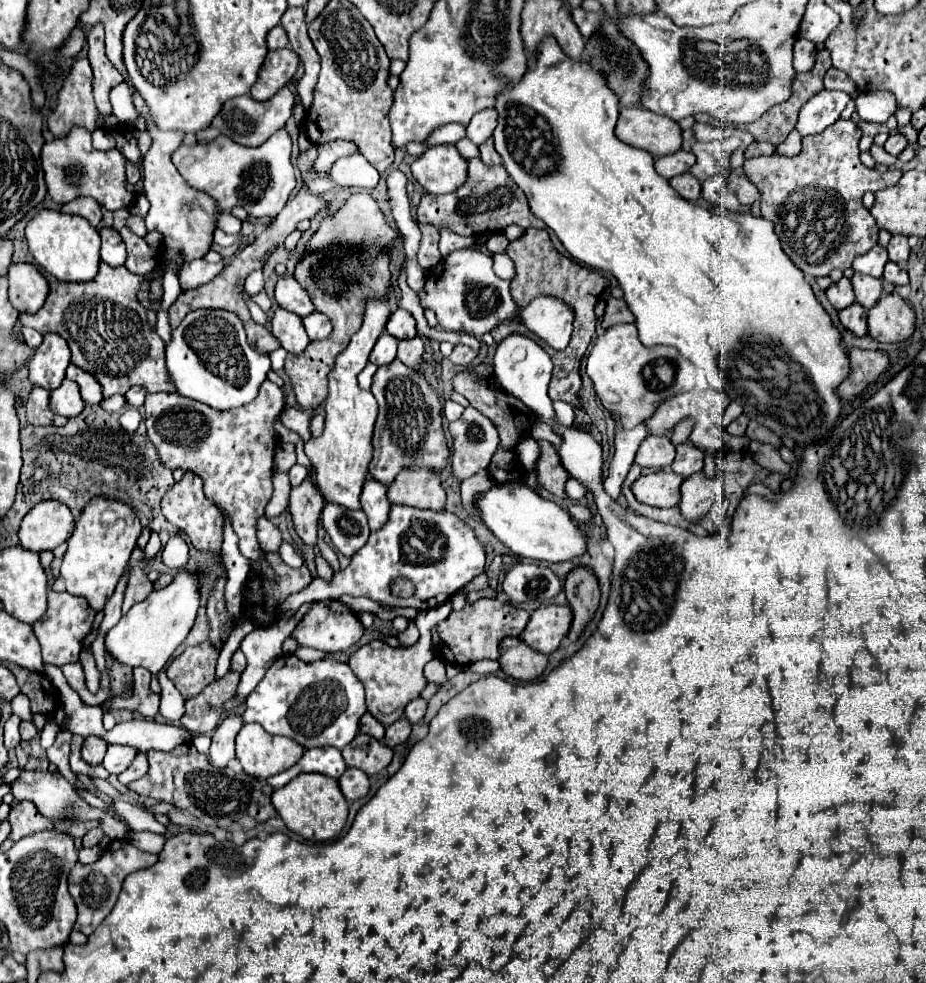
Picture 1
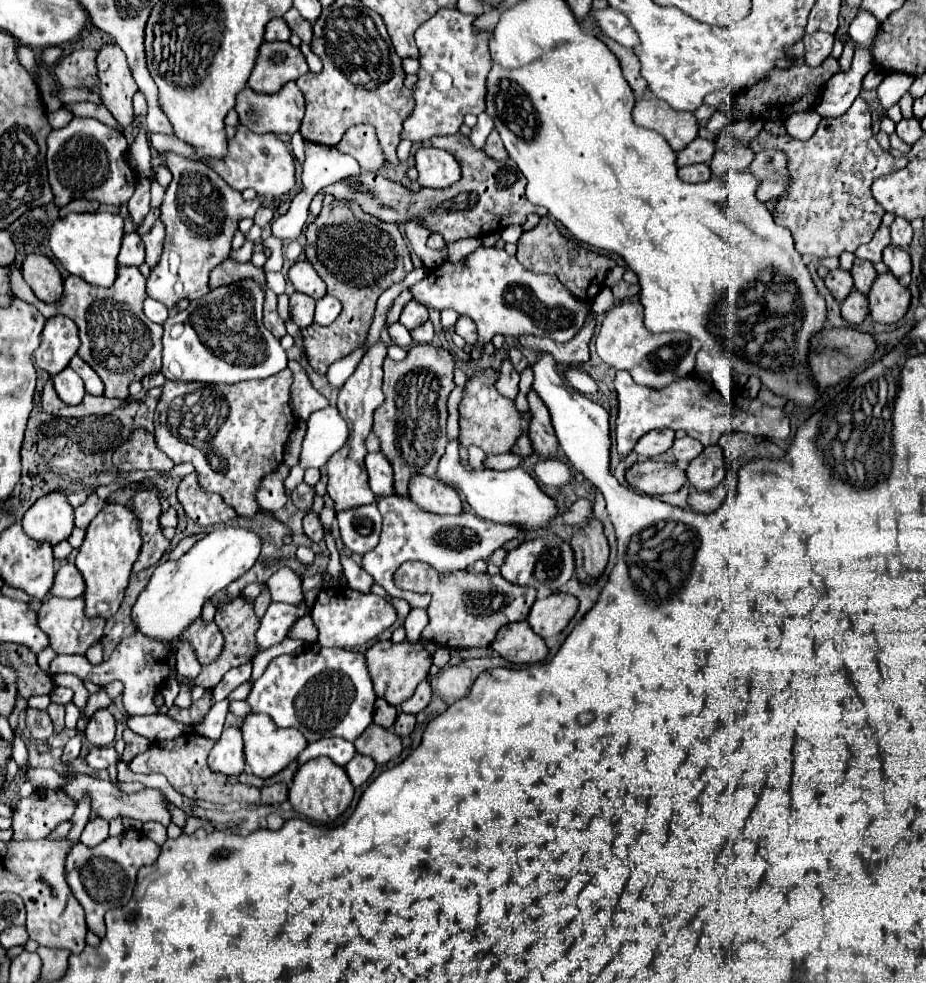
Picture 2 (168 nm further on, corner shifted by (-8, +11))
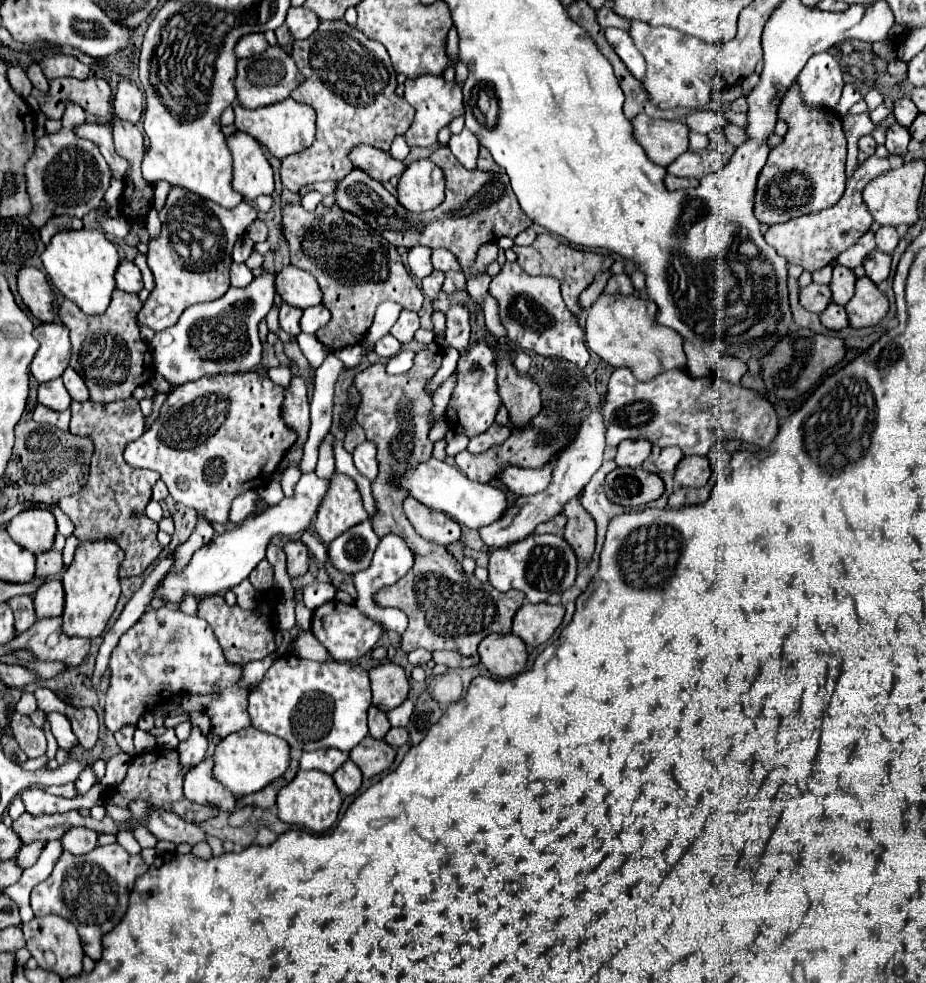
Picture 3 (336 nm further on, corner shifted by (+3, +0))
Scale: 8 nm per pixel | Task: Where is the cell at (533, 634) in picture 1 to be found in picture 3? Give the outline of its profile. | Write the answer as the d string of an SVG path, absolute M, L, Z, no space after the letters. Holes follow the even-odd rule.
M524 602L520 610L514 614L512 632L520 636L528 646L540 646L556 632L556 628L562 624L562 618L564 606L552 606L546 602Z

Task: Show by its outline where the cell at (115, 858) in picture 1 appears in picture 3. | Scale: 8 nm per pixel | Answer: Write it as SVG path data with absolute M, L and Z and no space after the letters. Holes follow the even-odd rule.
M120 844L98 846L82 856L62 852L50 878L32 890L30 904L36 916L58 914L70 920L80 934L84 954L98 962L102 958L102 936L124 918L134 882L146 870L142 856L128 854Z

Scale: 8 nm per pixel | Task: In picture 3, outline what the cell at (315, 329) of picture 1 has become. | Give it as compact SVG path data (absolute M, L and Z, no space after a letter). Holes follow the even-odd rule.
M318 304L318 306L304 310L304 314L300 318L300 326L302 326L302 332L316 334L322 326L326 326L328 320L330 320L330 312L326 310L326 306Z

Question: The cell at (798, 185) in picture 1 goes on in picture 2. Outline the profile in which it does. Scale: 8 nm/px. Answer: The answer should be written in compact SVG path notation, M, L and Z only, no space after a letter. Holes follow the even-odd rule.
M861 97L839 119L821 119L809 141L761 131L749 147L753 153L779 149L787 155L789 185L785 197L777 199L773 215L779 225L789 227L801 255L819 259L839 257L843 251L855 251L859 245L871 241L885 213L873 199L871 185L875 179L895 173L909 163L905 157L893 157L877 145L871 131L869 105Z

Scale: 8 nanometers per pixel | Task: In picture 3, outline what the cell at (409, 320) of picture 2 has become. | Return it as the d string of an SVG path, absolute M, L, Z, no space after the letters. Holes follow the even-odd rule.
M402 310L400 312L400 318L396 320L396 324L392 326L392 336L396 340L400 340L402 344L408 344L412 342L414 338L414 332L420 328L420 322L418 322L418 314L412 312L412 310Z

